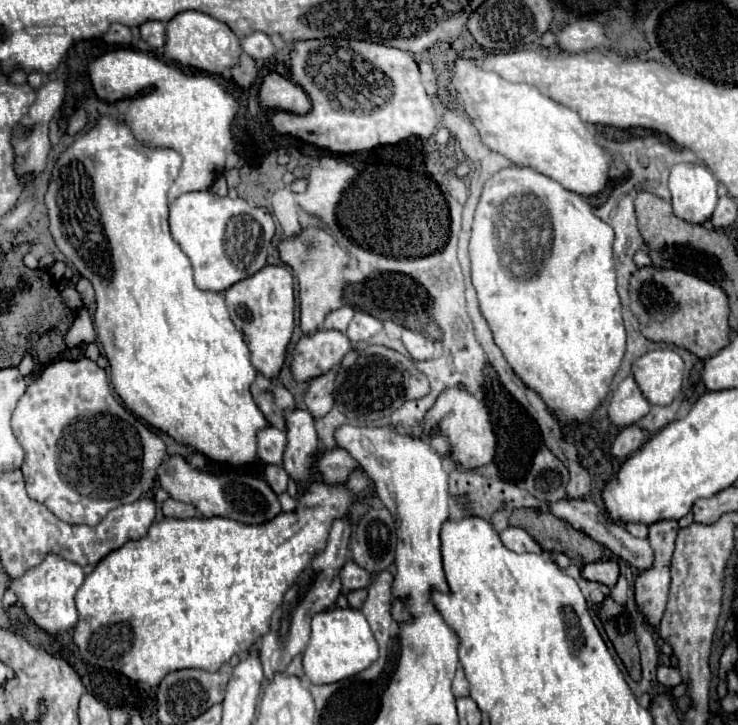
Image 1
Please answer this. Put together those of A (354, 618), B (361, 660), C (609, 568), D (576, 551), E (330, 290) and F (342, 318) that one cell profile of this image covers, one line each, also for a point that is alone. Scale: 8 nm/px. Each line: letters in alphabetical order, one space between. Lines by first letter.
A B
C
D
E
F

